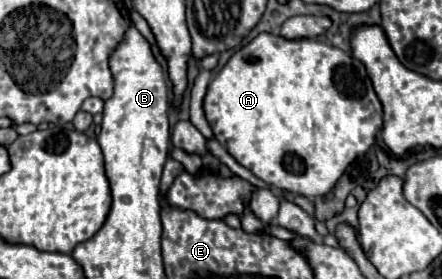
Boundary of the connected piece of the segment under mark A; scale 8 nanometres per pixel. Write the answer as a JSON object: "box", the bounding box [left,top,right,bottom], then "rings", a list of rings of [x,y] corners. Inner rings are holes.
{"box":[203,33,383,199],"rings":[[[259,33],[229,59],[211,81],[203,107],[215,139],[239,165],[267,185],[307,199],[327,195],[345,169],[375,145],[377,133],[383,129],[383,107],[361,61],[329,43],[313,39],[289,41],[271,33]]]}

